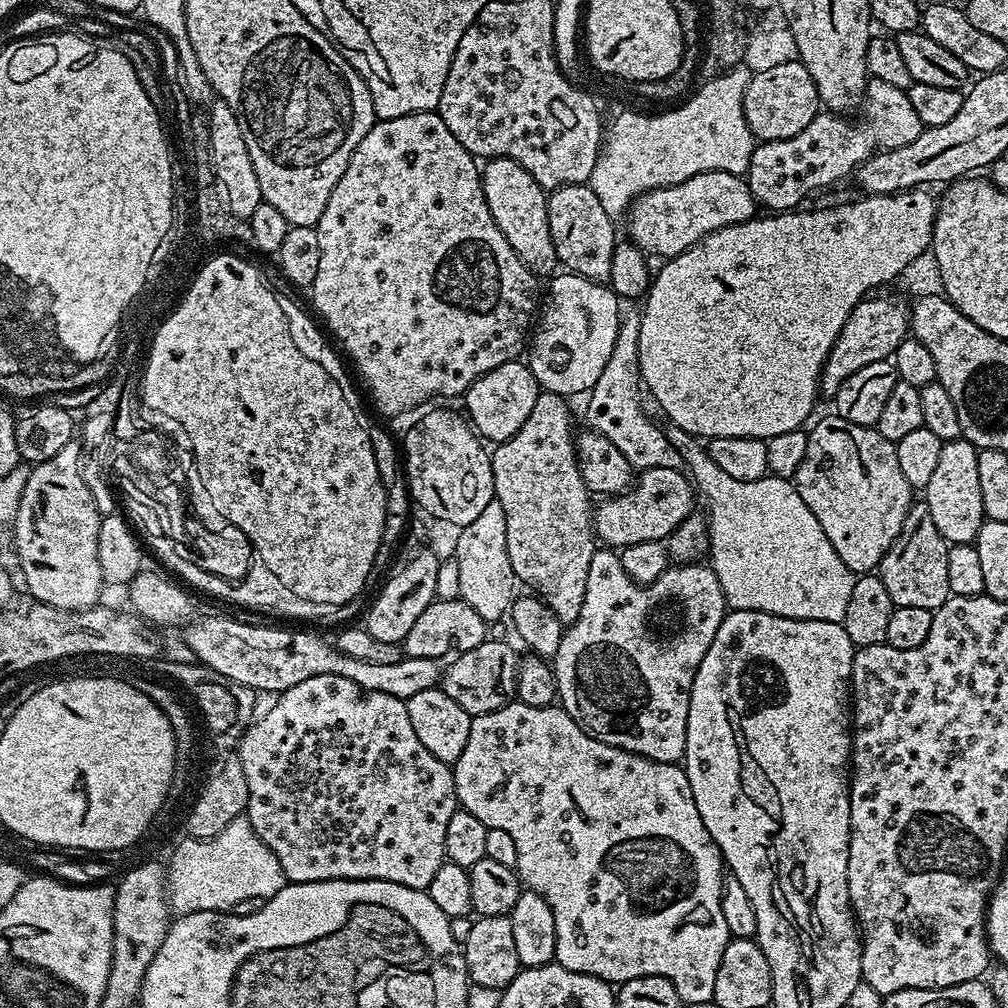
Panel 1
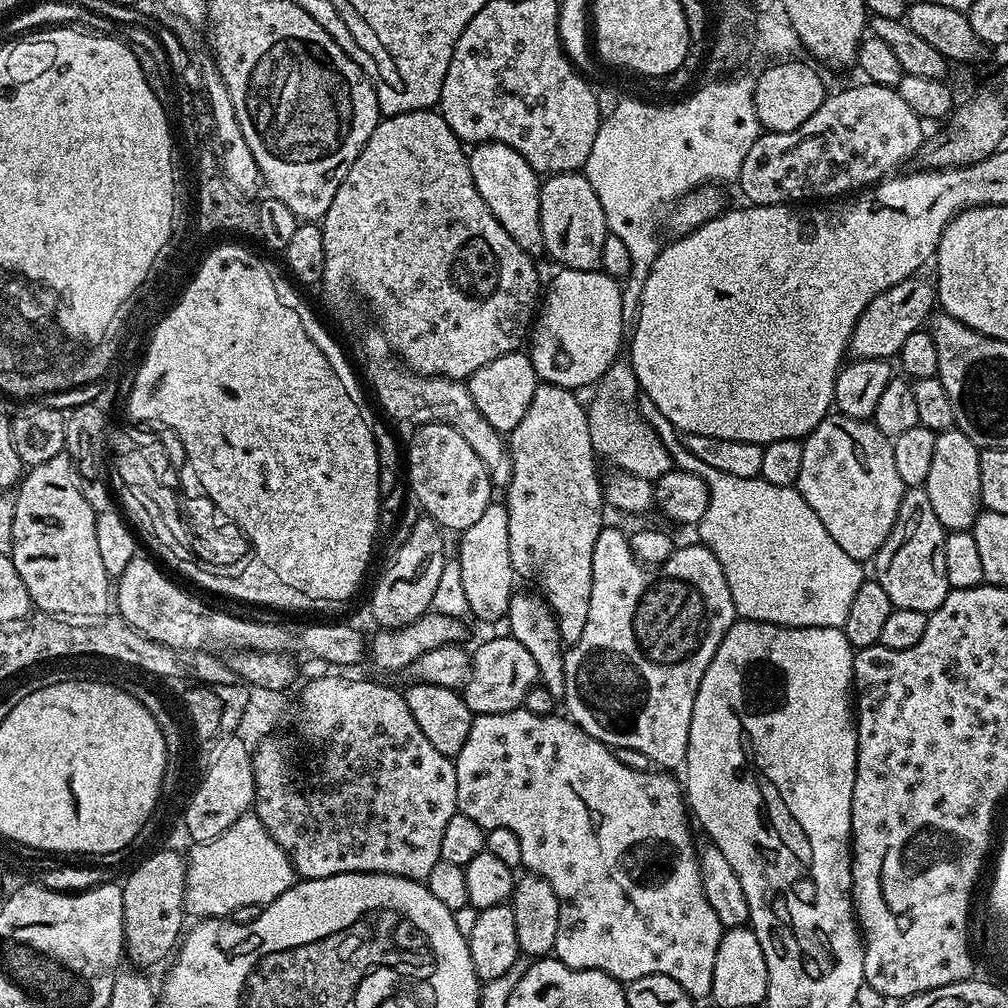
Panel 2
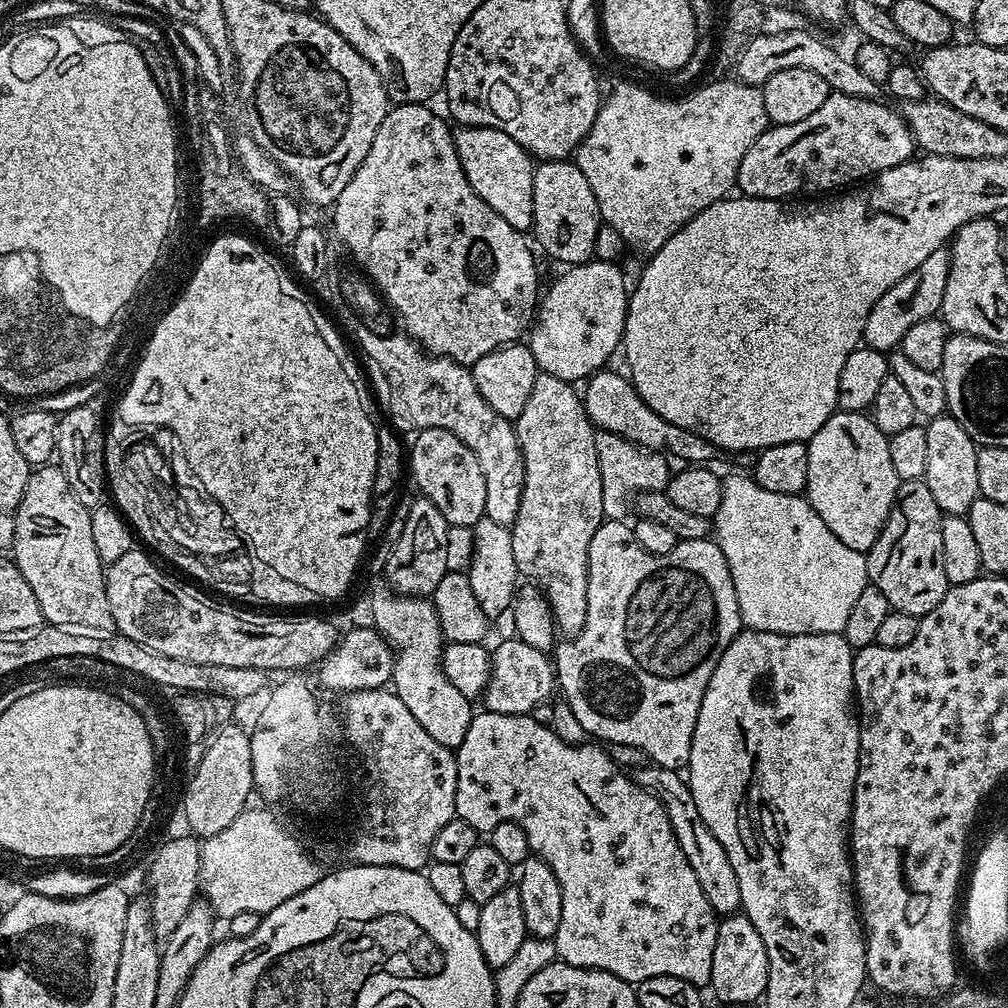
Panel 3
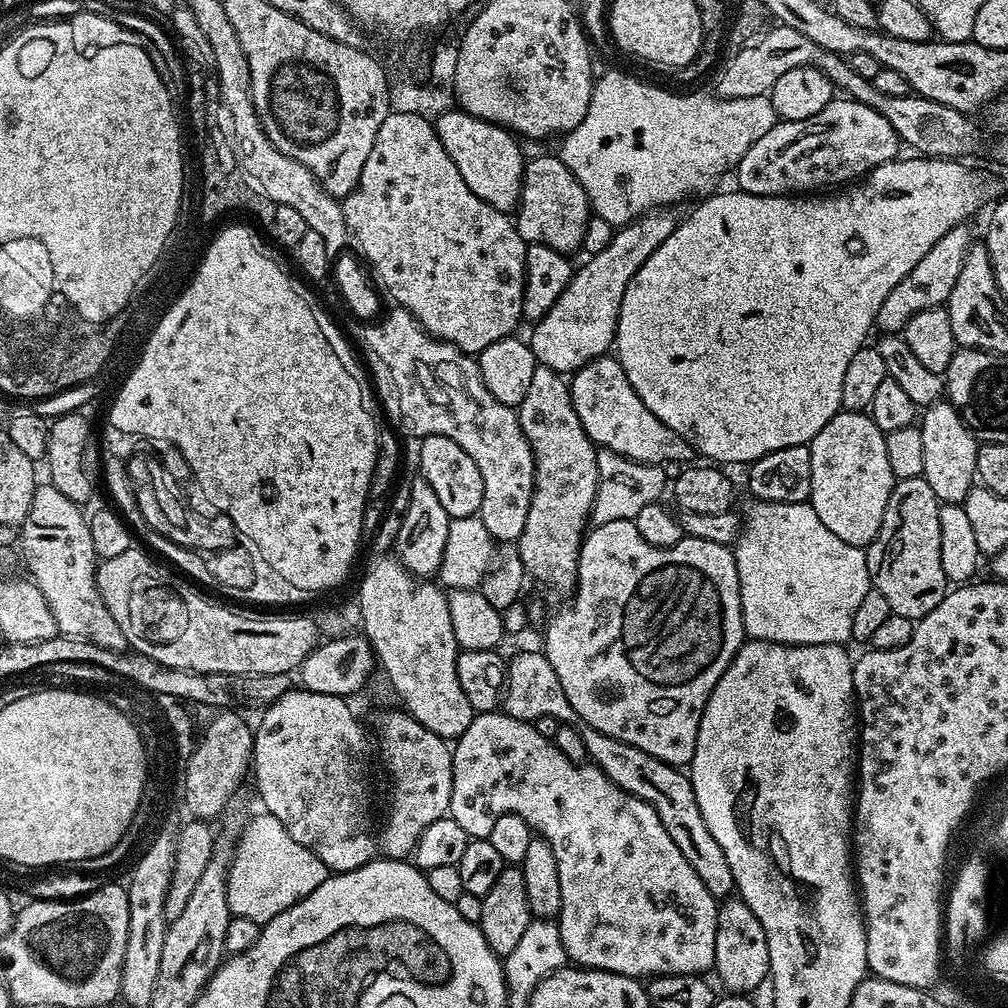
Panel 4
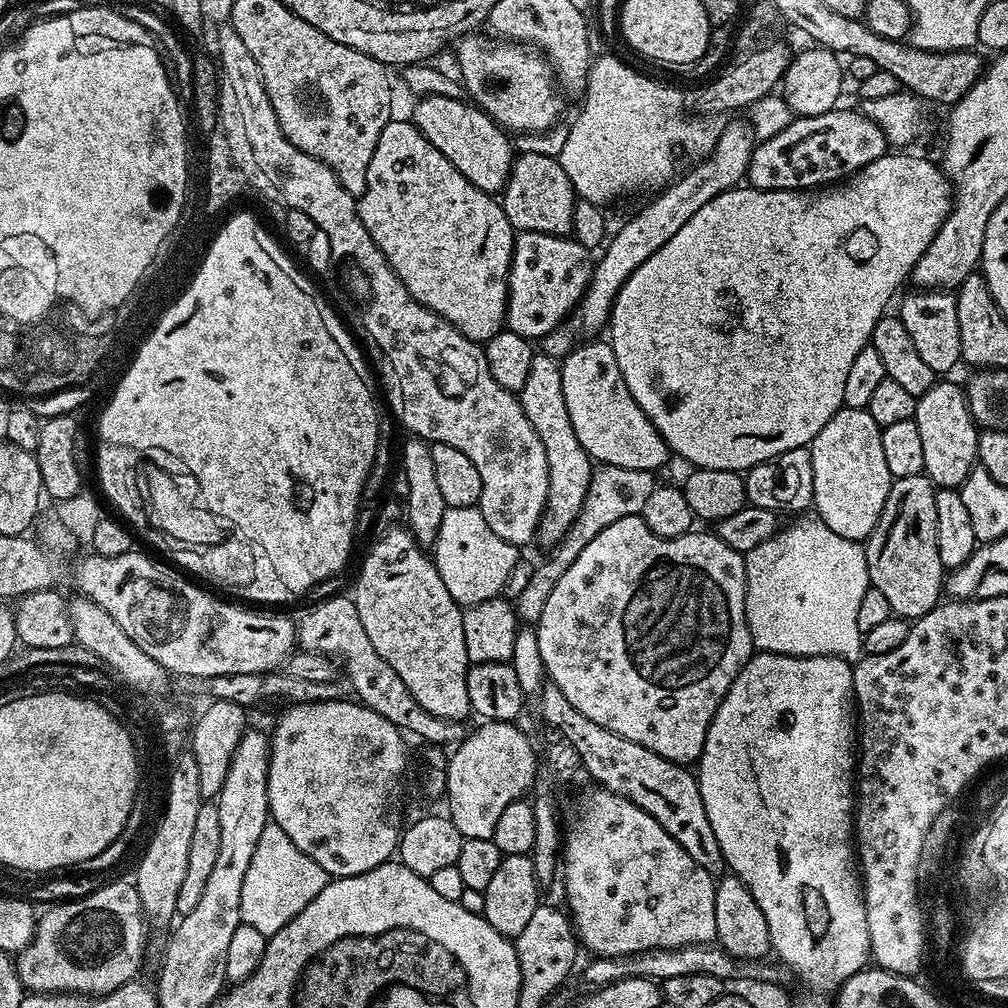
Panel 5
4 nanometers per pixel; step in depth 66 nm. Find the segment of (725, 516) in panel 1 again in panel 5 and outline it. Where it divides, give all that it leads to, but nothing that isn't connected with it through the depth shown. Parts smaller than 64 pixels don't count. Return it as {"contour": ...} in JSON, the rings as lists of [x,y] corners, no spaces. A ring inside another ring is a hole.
{"contour":[[[808,518],[785,523],[780,531],[744,556],[744,613],[753,649],[791,656],[837,656],[855,662],[862,656],[858,605],[870,586],[864,544],[834,534],[819,518],[804,519]]]}

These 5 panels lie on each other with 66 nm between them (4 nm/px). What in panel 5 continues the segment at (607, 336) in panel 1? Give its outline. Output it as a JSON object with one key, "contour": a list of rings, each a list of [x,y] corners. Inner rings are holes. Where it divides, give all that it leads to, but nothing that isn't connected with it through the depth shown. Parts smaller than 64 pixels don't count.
{"contour":[[[736,120],[728,129],[721,131],[716,139],[710,159],[699,161],[697,168],[692,168],[684,177],[681,175],[675,182],[669,183],[641,212],[636,212],[620,229],[611,233],[610,239],[603,245],[598,259],[595,261],[592,277],[584,296],[576,304],[576,309],[567,321],[555,328],[549,336],[543,337],[542,352],[555,358],[563,358],[576,347],[578,338],[592,338],[595,332],[605,331],[612,319],[612,307],[620,287],[650,258],[659,248],[666,246],[706,202],[710,202],[718,194],[737,187],[748,175],[748,163],[752,157],[754,133],[751,125]],[[681,179],[681,180],[680,180]],[[680,180],[680,181],[679,181]],[[677,183],[677,184],[676,184]],[[661,195],[661,196],[660,196]],[[616,232],[616,233],[615,233]],[[612,240],[612,241],[611,241]],[[604,252],[604,253],[603,253]],[[580,336],[580,337],[576,337]]]}

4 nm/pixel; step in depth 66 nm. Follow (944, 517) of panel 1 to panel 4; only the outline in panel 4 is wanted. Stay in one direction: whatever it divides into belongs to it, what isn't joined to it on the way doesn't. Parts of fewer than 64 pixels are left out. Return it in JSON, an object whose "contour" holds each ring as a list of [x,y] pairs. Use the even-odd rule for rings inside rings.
{"contour":[[[947,402],[931,404],[929,408],[923,409],[918,427],[922,434],[924,461],[926,461],[924,480],[930,482],[930,490],[934,490],[934,494],[941,502],[963,504],[964,499],[977,483],[976,437],[960,417],[960,410]]]}

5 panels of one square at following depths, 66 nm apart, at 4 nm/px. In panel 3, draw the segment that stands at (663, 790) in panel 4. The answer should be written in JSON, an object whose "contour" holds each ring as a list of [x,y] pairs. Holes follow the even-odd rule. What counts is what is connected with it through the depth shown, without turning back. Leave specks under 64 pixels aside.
{"contour":[[[647,766],[634,772],[638,786],[656,793],[662,802],[666,814],[670,818],[670,826],[674,830],[674,838],[686,854],[686,862],[690,862],[690,870],[694,870],[694,878],[698,878],[698,886],[702,886],[702,894],[706,894],[706,902],[715,910],[717,917],[734,916],[741,911],[742,886],[738,886],[738,874],[734,874],[734,866],[730,866],[730,858],[726,858],[726,850],[722,850],[722,842],[714,838],[714,834],[702,822],[702,814],[698,814],[698,806],[694,806],[694,794],[688,788],[687,779],[679,771]]]}

